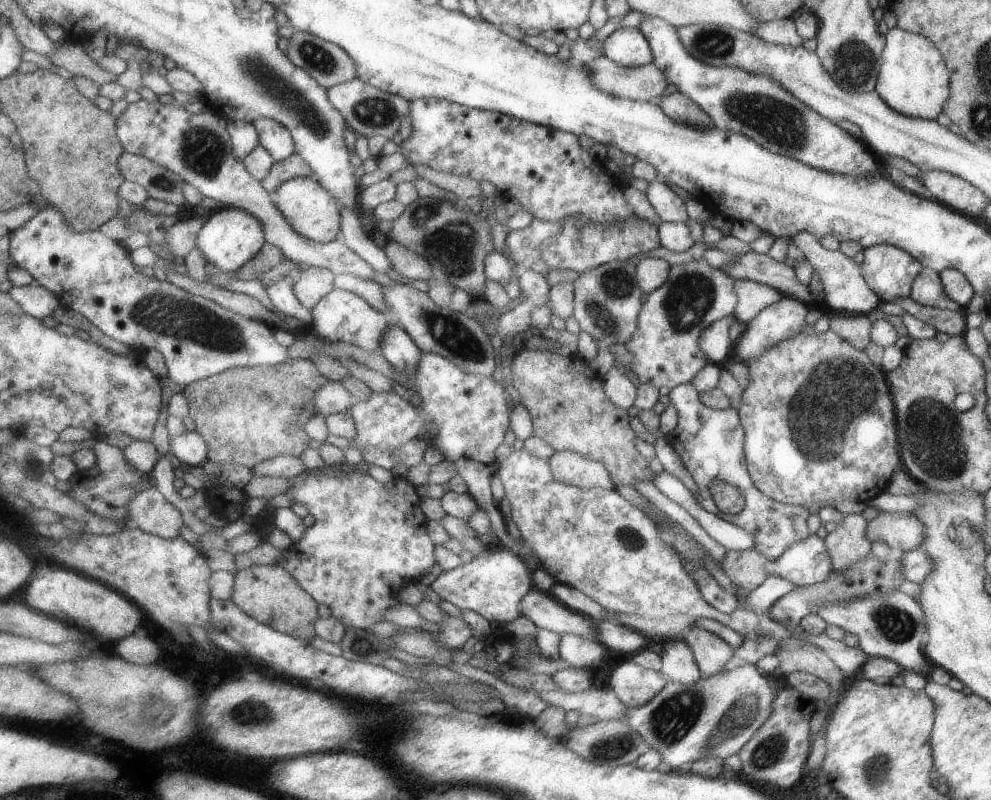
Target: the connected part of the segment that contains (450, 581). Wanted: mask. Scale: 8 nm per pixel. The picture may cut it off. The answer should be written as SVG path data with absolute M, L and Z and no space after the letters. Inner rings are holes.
M509 548L475 557L459 568L442 572L431 584L440 598L451 602L461 609L467 608L479 613L487 621L511 622L522 616L519 604L523 597L535 588L535 567L525 558L515 554Z

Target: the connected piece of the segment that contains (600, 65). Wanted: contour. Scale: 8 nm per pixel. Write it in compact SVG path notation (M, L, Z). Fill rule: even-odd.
M601 53L586 64L592 85L614 97L648 101L659 96L667 85L665 75L652 62L640 67L624 67Z

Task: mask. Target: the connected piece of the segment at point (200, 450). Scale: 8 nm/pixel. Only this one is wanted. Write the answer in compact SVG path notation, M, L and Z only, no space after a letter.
M197 430L184 431L169 440L171 453L190 468L203 465L209 460L209 447L205 437Z

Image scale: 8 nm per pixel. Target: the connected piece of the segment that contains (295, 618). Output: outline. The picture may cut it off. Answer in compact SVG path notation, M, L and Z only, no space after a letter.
M253 565L236 573L232 598L249 616L272 626L275 630L311 642L319 619L318 602L301 583L281 565Z

